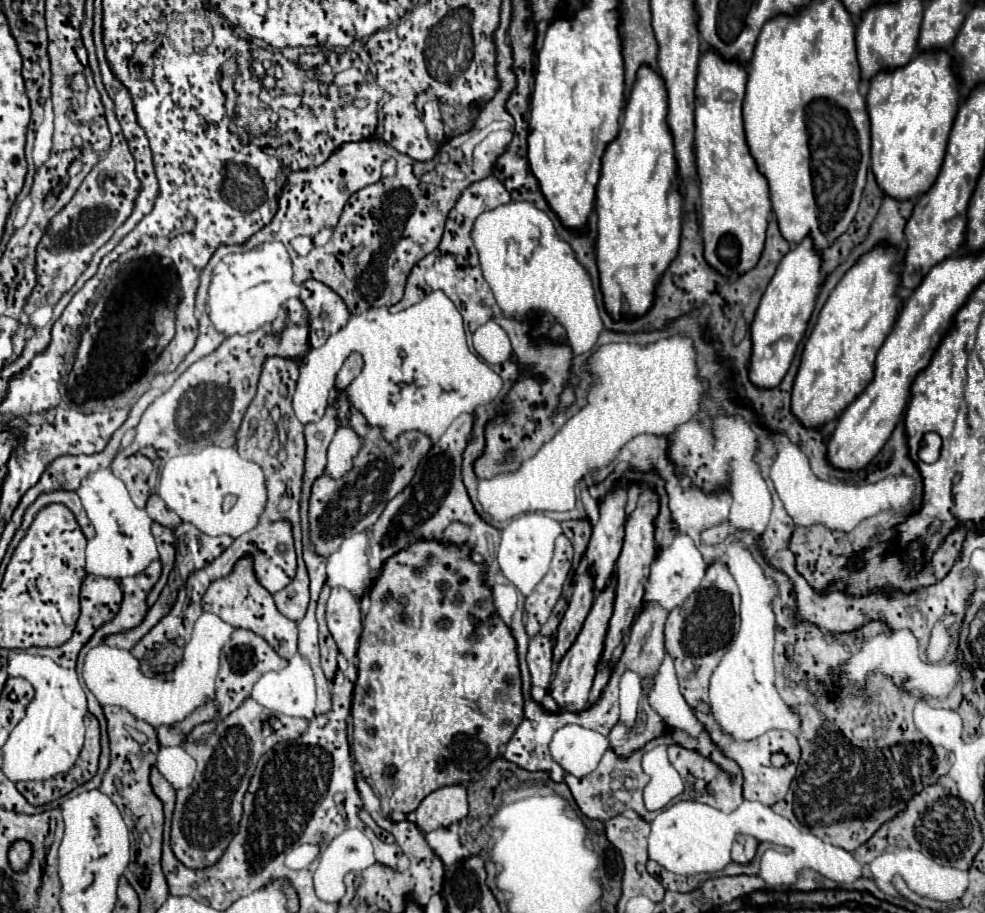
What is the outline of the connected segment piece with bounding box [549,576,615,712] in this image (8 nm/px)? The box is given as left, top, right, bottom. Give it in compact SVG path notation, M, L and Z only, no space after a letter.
M613 576L613 584L607 590L597 594L595 604L593 604L593 608L591 608L591 612L589 612L577 640L573 642L573 646L567 650L567 654L563 656L563 660L557 666L555 678L553 678L551 686L549 686L549 696L555 700L559 712L577 712L587 702L593 678L597 674L597 662L599 662L599 656L603 652L603 640L605 640L605 634L607 634L607 622L609 622L611 612L613 612L613 598L615 598L613 590L615 590L615 576Z

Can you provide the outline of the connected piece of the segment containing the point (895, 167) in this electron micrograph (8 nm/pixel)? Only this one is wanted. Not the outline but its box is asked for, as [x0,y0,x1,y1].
[867,50,961,200]

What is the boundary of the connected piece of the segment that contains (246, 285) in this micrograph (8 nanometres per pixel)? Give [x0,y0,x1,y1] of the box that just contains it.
[207,242,299,336]

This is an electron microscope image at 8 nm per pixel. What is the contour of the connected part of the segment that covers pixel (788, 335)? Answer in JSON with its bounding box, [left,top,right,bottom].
[749,238,821,390]

